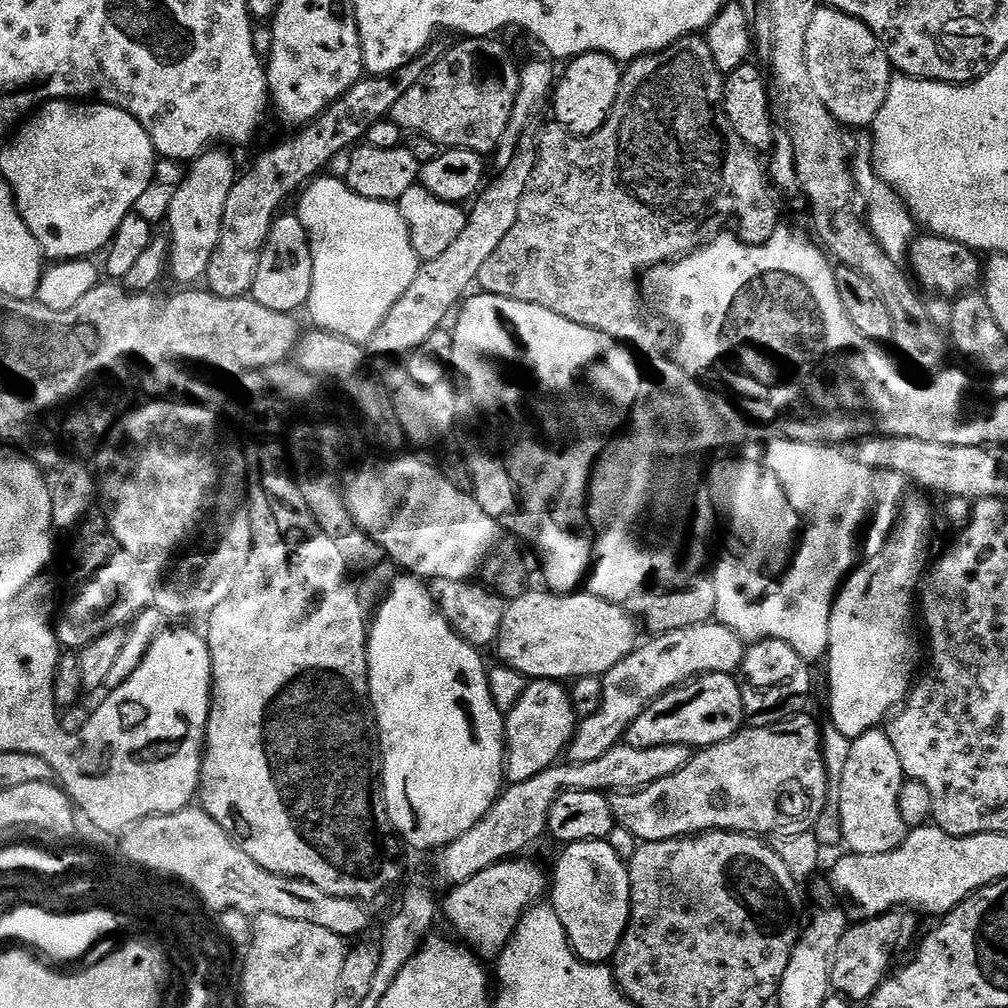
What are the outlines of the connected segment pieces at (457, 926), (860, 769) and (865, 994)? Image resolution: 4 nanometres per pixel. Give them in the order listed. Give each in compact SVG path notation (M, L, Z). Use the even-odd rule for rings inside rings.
M528 858L503 860L500 864L482 870L482 874L474 874L474 878L455 885L449 891L452 893L449 894L448 901L442 904L443 915L444 912L448 915L453 930L457 932L455 935L477 957L499 957L524 913L539 901L536 899L543 892L545 895L546 872L524 859Z
M873 730L855 737L851 741L846 768L840 770L838 799L840 802L840 826L842 844L851 855L890 854L898 846L902 846L904 837L908 835L909 825L904 825L904 812L900 809L900 791L906 785L906 777L902 770L902 762L898 758L894 746L890 746L887 731Z
M893 910L878 918L853 923L838 946L838 954L832 971L832 988L849 1002L867 1002L872 999L878 986L887 980L893 971L896 956L917 943L917 917L908 910Z

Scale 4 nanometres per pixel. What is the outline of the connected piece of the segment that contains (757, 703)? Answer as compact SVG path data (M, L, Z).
M757 640L747 645L738 673L744 719L747 727L769 728L801 715L812 696L812 672L809 661L803 660L786 642Z

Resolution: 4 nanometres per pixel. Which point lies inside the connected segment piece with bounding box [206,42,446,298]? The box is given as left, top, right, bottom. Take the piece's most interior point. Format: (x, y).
(258, 193)

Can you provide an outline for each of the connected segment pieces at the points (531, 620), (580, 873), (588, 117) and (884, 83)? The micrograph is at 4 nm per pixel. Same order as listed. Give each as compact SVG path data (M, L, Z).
M529 590L516 600L507 601L508 609L494 645L499 663L534 680L575 682L594 676L603 678L638 646L637 621L627 607L606 602L593 592L549 592Z
M587 840L577 844L569 844L564 853L556 860L556 869L550 872L550 907L558 914L558 922L562 922L562 930L566 930L570 946L576 957L588 964L607 965L615 957L620 939L630 918L632 909L632 887L625 857L620 857L611 848L608 840Z
M591 52L567 61L564 77L559 77L550 100L555 123L561 124L572 136L589 136L606 122L610 110L614 106L614 98L618 98L618 86L622 75L621 65L614 58L601 52Z
M817 7L810 18L810 26L806 26L806 70L810 70L810 86L814 86L814 94L818 94L818 102L834 114L839 124L845 129L867 129L878 118L878 110L882 110L882 102L886 102L886 94L890 90L890 82L894 75L892 64L878 38L858 18L850 14L842 14L833 8Z

